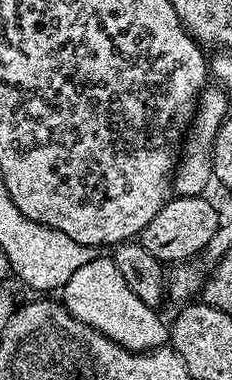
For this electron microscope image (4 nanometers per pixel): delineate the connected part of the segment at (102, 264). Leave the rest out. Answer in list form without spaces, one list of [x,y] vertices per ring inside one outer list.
[[[98,257],[90,261],[90,265],[82,265],[82,269],[78,269],[62,288],[62,302],[78,321],[90,325],[128,351],[154,351],[169,342],[169,324],[156,316],[157,308],[146,305],[146,301],[141,301],[130,285],[126,285],[122,273],[118,273],[115,258]]]

